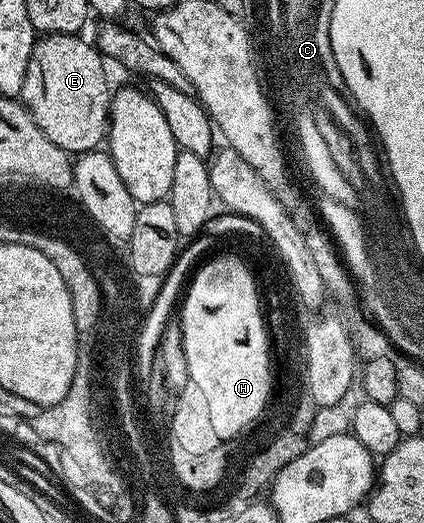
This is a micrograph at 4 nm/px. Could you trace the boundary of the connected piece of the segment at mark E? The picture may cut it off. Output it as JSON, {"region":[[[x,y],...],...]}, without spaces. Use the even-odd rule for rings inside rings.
{"region":[[[42,34],[35,39],[20,103],[40,130],[60,150],[71,154],[93,152],[107,139],[112,87],[106,81],[107,61],[90,40],[75,34]]]}

